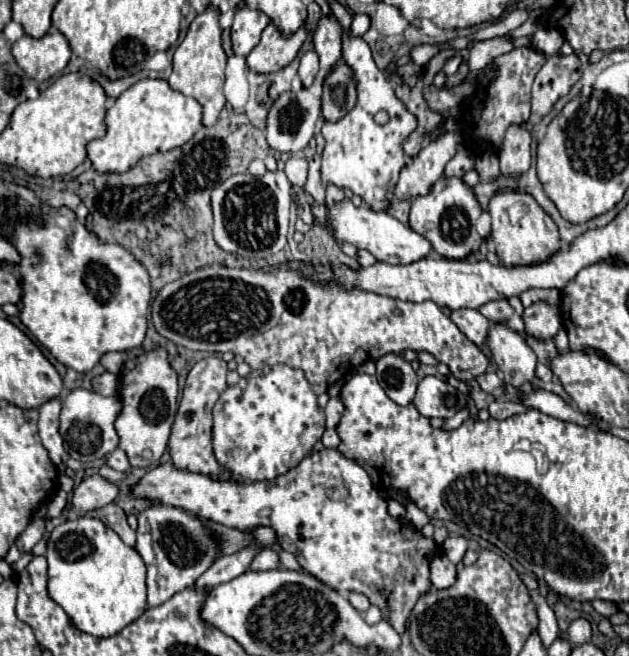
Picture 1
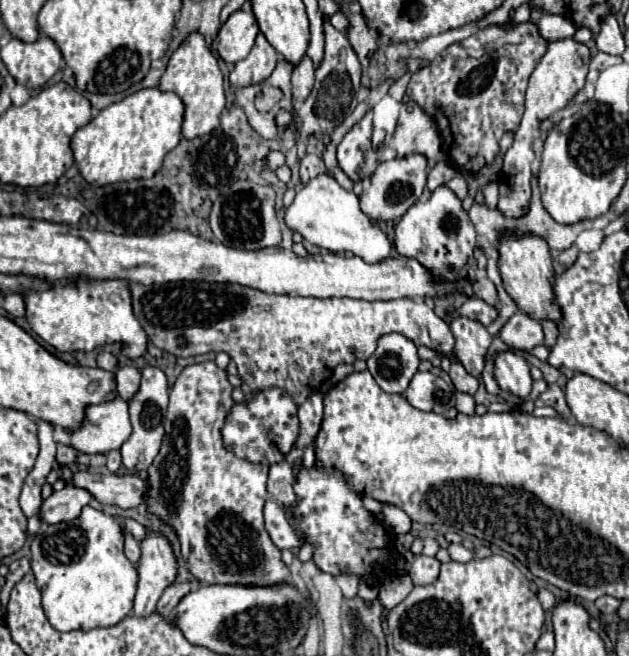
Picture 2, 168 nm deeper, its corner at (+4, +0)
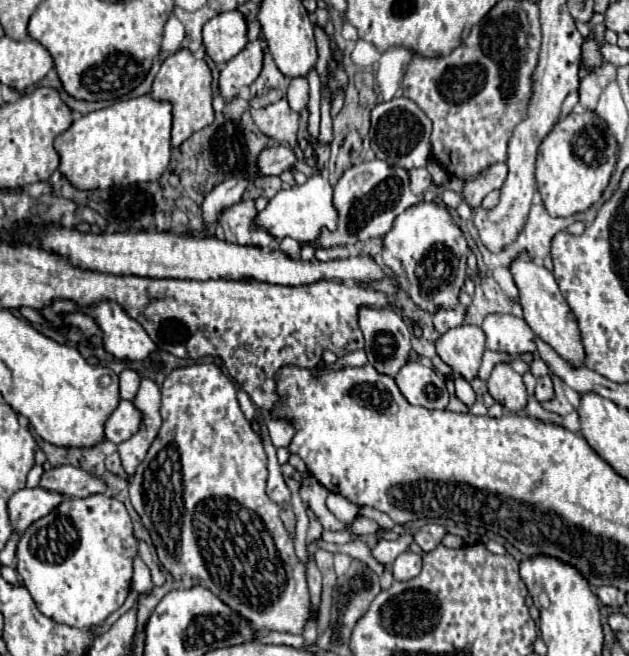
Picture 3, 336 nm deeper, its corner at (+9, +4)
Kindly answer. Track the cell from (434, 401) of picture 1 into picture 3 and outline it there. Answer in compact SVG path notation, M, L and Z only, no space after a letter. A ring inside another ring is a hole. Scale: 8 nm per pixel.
M408 362L398 372L396 384L410 404L424 406L428 410L440 410L450 402L444 376L436 374L432 368L426 368L420 362Z

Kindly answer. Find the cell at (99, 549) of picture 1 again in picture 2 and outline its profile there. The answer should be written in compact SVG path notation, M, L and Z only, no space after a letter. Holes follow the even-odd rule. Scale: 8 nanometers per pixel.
M85 506L79 518L43 524L31 542L31 572L43 594L43 610L59 632L109 628L133 610L137 570L123 552L123 530L117 516Z

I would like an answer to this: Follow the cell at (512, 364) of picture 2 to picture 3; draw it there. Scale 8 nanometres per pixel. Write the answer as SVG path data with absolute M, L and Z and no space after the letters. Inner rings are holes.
M510 364L494 366L488 378L488 392L496 402L502 402L510 412L520 412L526 404L526 388L522 376Z

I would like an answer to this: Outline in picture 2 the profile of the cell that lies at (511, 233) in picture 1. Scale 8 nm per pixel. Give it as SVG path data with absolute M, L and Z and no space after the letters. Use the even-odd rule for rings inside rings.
M503 234L499 244L499 270L503 276L503 286L507 294L513 298L513 302L519 306L521 312L527 316L543 322L553 320L555 324L561 320L561 308L555 304L555 272L551 266L551 254L549 246L541 242L541 238L525 236L525 238L513 238L513 234Z

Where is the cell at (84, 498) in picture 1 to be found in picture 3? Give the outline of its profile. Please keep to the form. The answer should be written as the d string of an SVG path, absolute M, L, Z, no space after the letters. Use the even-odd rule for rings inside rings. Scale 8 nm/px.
M22 488L18 490L12 500L8 502L10 522L16 532L24 532L32 522L48 516L60 502L64 500L62 494L44 490L44 488Z

